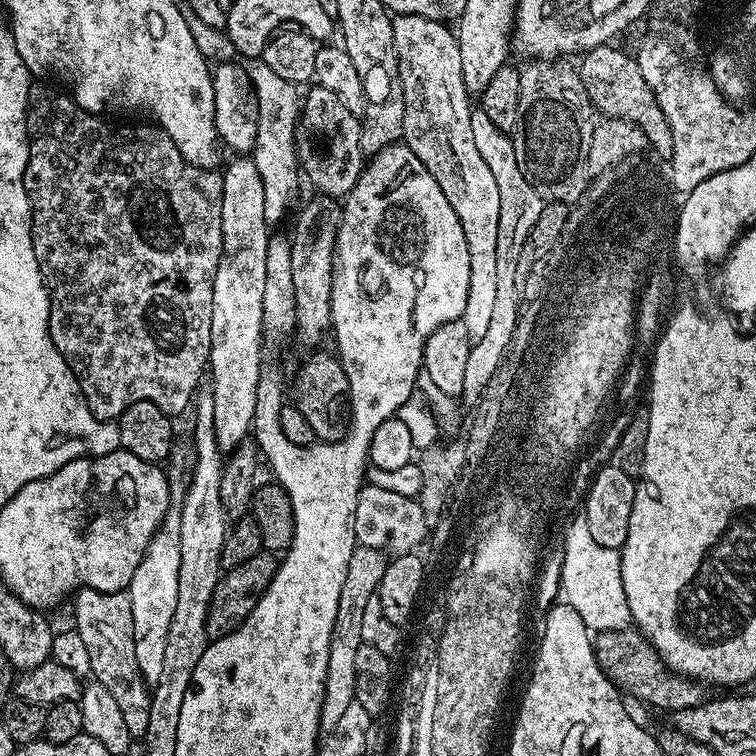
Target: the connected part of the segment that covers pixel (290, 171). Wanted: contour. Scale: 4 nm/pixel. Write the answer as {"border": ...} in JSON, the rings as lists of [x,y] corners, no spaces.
{"border":[[[263,58],[249,59],[246,67],[258,98],[258,138],[256,147],[250,153],[250,162],[258,170],[258,178],[262,178],[262,210],[266,222],[270,226],[276,226],[291,210],[296,187],[300,180],[302,182],[296,155],[296,125],[301,113],[302,96],[297,85],[274,74],[274,70],[266,66]]]}

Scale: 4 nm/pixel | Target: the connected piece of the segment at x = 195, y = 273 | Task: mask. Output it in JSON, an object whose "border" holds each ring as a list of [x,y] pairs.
{"border":[[[44,82],[36,83],[33,83],[28,90],[28,161],[26,162],[22,186],[26,190],[28,201],[32,207],[32,245],[34,246],[34,254],[40,263],[40,273],[44,275],[44,284],[48,287],[48,329],[50,330],[50,338],[54,342],[56,349],[63,354],[64,361],[68,363],[68,367],[72,369],[72,373],[76,376],[76,381],[80,387],[80,395],[83,396],[86,403],[88,403],[88,408],[99,420],[105,422],[115,421],[128,406],[143,400],[158,406],[165,415],[176,418],[179,412],[184,412],[187,408],[189,411],[190,405],[197,395],[196,387],[199,386],[200,379],[203,376],[205,379],[206,369],[208,368],[208,355],[212,345],[210,326],[212,325],[212,303],[214,302],[214,278],[220,265],[220,255],[224,249],[224,243],[222,242],[222,186],[224,185],[224,177],[219,171],[210,168],[199,168],[190,162],[186,162],[186,158],[182,158],[178,146],[174,146],[170,134],[163,132],[160,127],[153,126],[151,123],[148,123],[149,125],[111,124],[108,121],[111,119],[105,118],[103,115],[84,112],[77,106],[76,101],[72,99],[67,91],[57,90]]]}

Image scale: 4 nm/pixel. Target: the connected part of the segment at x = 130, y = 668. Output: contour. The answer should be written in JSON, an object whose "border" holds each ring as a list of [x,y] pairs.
{"border":[[[81,587],[75,593],[75,600],[74,630],[82,634],[82,643],[90,654],[95,683],[106,686],[106,690],[110,690],[111,696],[118,702],[126,730],[130,730],[133,738],[142,738],[146,734],[146,726],[150,726],[152,694],[134,654],[134,614],[130,614],[127,591],[99,592],[93,588]]]}

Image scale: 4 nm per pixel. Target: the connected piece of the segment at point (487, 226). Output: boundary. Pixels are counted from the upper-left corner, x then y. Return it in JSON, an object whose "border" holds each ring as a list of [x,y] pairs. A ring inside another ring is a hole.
{"border":[[[414,14],[397,15],[392,21],[392,29],[394,30],[394,50],[398,54],[398,62],[400,63],[402,94],[404,95],[403,143],[407,144],[410,150],[414,150],[414,154],[422,162],[422,166],[426,166],[426,170],[430,170],[430,174],[434,174],[434,182],[438,182],[438,186],[442,186],[442,194],[446,194],[446,202],[450,202],[450,206],[454,206],[454,214],[458,214],[458,222],[462,222],[462,234],[466,234],[466,246],[470,250],[470,290],[466,294],[466,310],[462,319],[469,338],[475,342],[478,338],[482,338],[482,334],[486,334],[486,330],[490,326],[490,318],[494,314],[494,302],[498,299],[498,254],[496,253],[498,250],[498,206],[500,205],[498,202],[498,182],[494,182],[494,174],[490,174],[490,166],[486,166],[486,162],[482,162],[482,154],[478,154],[478,146],[474,146],[474,130],[470,130],[470,114],[473,105],[468,104],[470,95],[466,86],[463,85],[457,33],[451,27],[448,29],[440,20],[432,20],[428,16],[415,16]]]}

